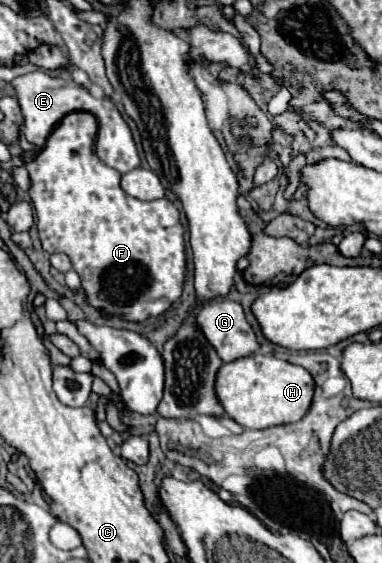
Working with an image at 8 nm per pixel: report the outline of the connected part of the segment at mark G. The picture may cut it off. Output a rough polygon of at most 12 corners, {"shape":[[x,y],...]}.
{"shape":[[207,303],[197,325],[229,363],[259,351],[239,303]]}

